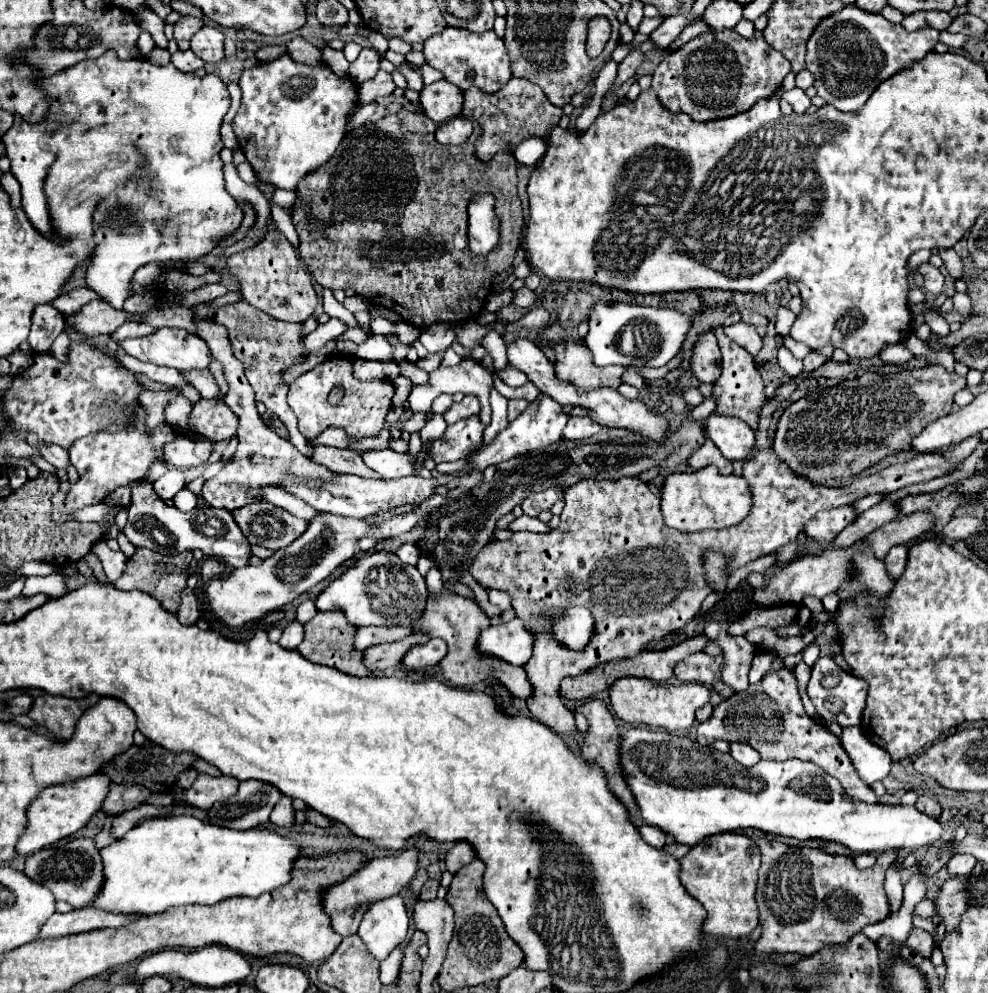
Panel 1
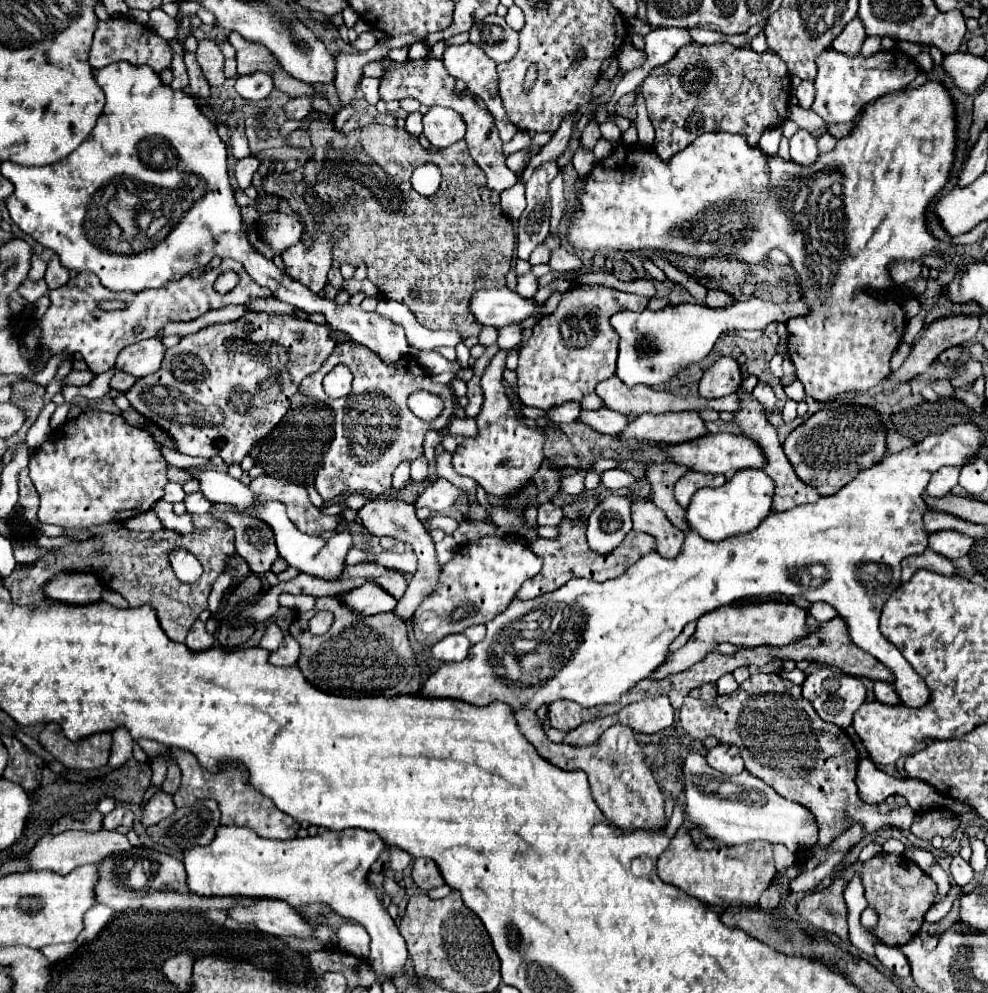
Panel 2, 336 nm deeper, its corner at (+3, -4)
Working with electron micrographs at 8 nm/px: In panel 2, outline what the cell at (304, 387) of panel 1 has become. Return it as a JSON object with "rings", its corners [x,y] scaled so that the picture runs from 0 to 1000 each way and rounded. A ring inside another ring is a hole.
{"rings":[[[347,344],[341,348],[341,352],[333,359],[333,363],[325,369],[323,375],[311,379],[305,385],[303,395],[311,401],[317,403],[325,403],[329,409],[333,409],[333,417],[327,421],[327,439],[325,439],[325,471],[319,479],[319,491],[323,495],[323,499],[327,504],[341,504],[347,497],[369,497],[373,502],[384,502],[390,499],[396,493],[396,479],[398,473],[406,467],[406,465],[418,465],[422,459],[428,459],[428,443],[430,437],[434,433],[448,433],[454,429],[456,421],[461,419],[461,399],[459,393],[450,387],[442,387],[436,383],[436,379],[422,367],[422,363],[412,356],[406,363],[398,365],[398,367],[390,367],[380,354],[373,354],[373,350],[365,348],[365,346],[357,346],[357,344]],[[341,367],[349,367],[355,377],[357,377],[357,391],[349,401],[343,403],[335,403],[329,399],[327,395],[327,381],[331,375],[335,375]],[[420,393],[432,393],[438,395],[442,399],[448,401],[450,405],[450,413],[446,415],[446,419],[438,425],[428,425],[426,421],[422,421],[414,409],[412,409],[412,401],[420,395]]]}

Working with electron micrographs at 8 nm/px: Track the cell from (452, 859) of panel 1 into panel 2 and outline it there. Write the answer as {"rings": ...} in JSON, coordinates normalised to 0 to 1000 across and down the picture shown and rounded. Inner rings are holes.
{"rings":[[[420,864],[418,868],[418,876],[416,876],[416,884],[418,888],[426,894],[426,896],[436,896],[436,894],[444,894],[448,892],[448,882],[442,874],[442,870],[436,864]]]}

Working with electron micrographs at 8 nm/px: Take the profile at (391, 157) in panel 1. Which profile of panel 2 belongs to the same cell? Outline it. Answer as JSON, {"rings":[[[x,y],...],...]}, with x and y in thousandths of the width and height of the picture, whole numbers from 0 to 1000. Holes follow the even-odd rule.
{"rings":[[[317,121],[313,125],[305,125],[305,129],[309,133],[313,133],[315,137],[315,145],[319,149],[319,159],[313,161],[307,169],[295,173],[295,175],[286,175],[286,179],[282,179],[280,175],[274,175],[272,179],[266,181],[266,191],[272,193],[272,195],[278,195],[282,199],[290,199],[297,213],[305,216],[307,220],[307,238],[311,240],[313,234],[317,232],[337,232],[341,236],[341,244],[339,244],[339,256],[337,260],[343,262],[343,264],[353,264],[357,268],[363,268],[365,264],[371,266],[373,270],[373,276],[371,280],[384,288],[384,294],[388,300],[392,302],[402,302],[402,304],[408,304],[422,320],[422,324],[434,332],[461,332],[465,334],[469,340],[475,340],[475,338],[485,338],[487,334],[487,326],[481,324],[481,320],[475,316],[475,300],[481,292],[487,292],[487,290],[509,290],[511,288],[511,278],[515,274],[515,268],[517,268],[517,260],[519,260],[519,250],[521,250],[521,232],[519,232],[519,226],[513,222],[513,218],[507,213],[507,207],[505,207],[505,195],[499,193],[495,187],[493,187],[493,181],[491,181],[491,175],[487,173],[487,169],[479,163],[479,159],[475,157],[475,151],[471,147],[471,143],[463,143],[454,149],[450,149],[450,165],[446,165],[446,175],[448,175],[448,183],[446,183],[446,189],[440,197],[426,197],[422,195],[418,189],[416,189],[416,173],[426,167],[426,165],[432,165],[432,163],[442,163],[442,157],[438,151],[430,151],[422,139],[418,139],[412,131],[404,131],[404,129],[394,129],[394,127],[388,127],[388,125],[373,125],[365,131],[359,131],[359,133],[353,133],[353,135],[343,135],[339,133],[337,129],[333,129],[333,125],[327,125],[325,121]],[[414,288],[424,288],[424,300],[416,300],[414,296]]]}

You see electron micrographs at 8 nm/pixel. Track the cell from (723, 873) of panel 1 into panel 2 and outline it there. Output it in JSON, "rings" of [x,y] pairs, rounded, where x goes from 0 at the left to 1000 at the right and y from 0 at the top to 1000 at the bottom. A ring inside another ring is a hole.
{"rings":[[[687,836],[665,866],[665,880],[671,888],[689,894],[710,908],[726,910],[732,914],[760,912],[766,910],[770,898],[784,884],[781,851],[765,846],[742,853],[730,852],[726,856],[712,856],[701,848],[697,838]]]}

